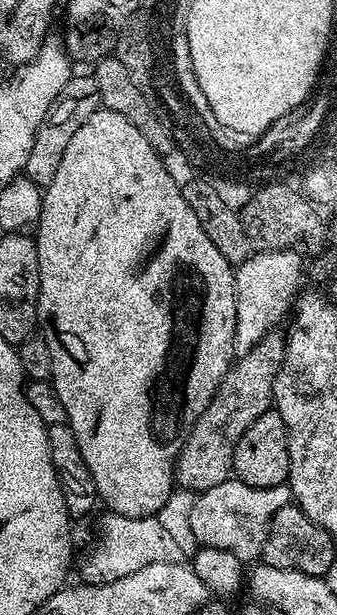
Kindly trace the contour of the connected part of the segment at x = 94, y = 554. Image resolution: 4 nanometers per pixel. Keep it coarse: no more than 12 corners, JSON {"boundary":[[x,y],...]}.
{"boundary":[[104,512],[83,561],[104,585],[149,563],[183,561],[154,517]]}

